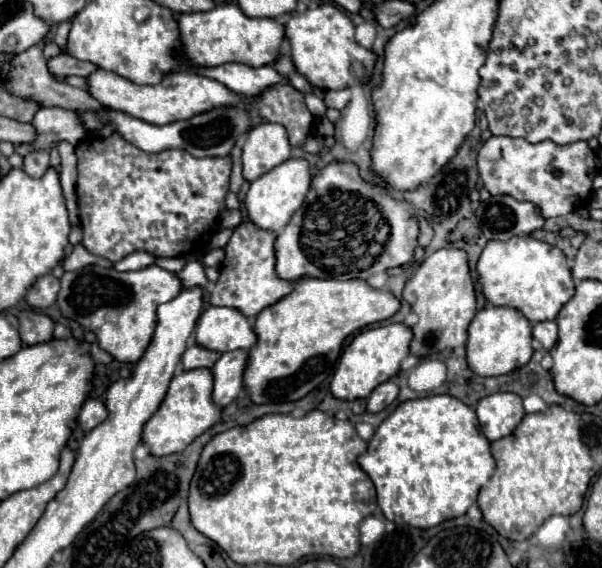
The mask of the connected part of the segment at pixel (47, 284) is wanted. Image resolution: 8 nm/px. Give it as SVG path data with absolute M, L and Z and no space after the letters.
M48 273L40 279L36 279L36 283L30 287L26 301L30 307L38 307L38 309L46 309L56 301L56 295L60 291L60 281Z

